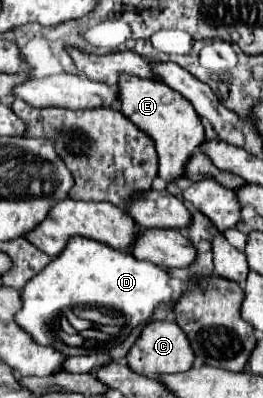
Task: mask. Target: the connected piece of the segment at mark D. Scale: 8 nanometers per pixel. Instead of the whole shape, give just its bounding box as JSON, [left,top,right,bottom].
[17,236,173,348]

